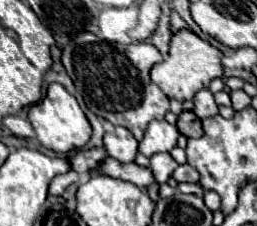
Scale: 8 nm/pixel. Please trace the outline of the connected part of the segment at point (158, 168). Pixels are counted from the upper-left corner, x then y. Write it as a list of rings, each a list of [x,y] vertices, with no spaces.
[[[157,153],[151,157],[151,171],[157,183],[165,183],[169,181],[169,177],[173,175],[173,171],[177,169],[177,163],[173,161],[173,157],[169,153]]]

